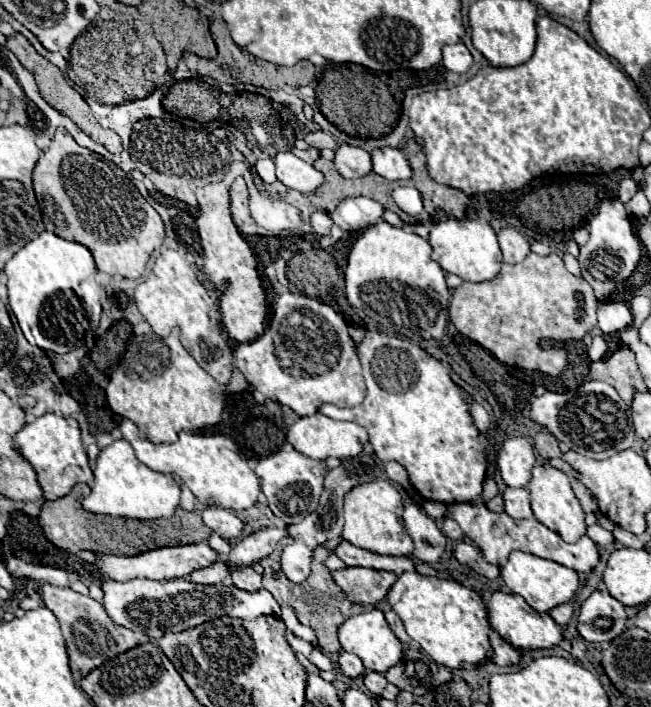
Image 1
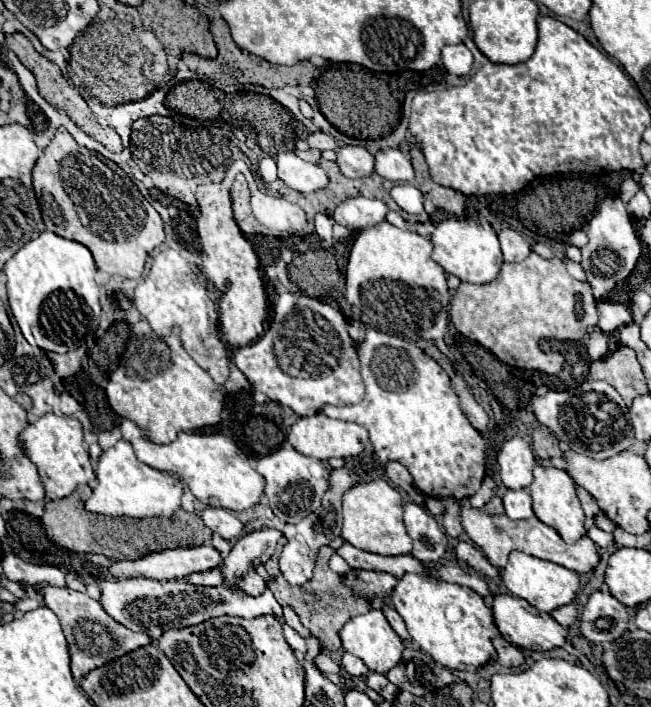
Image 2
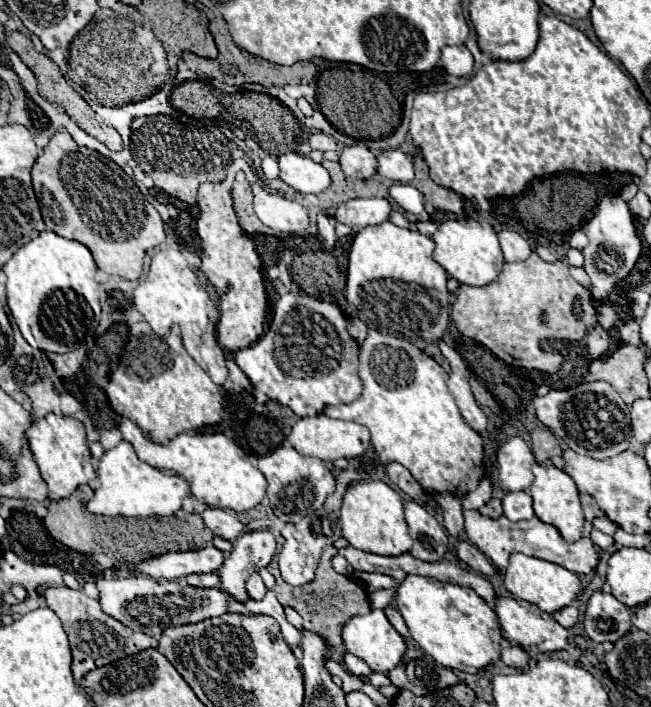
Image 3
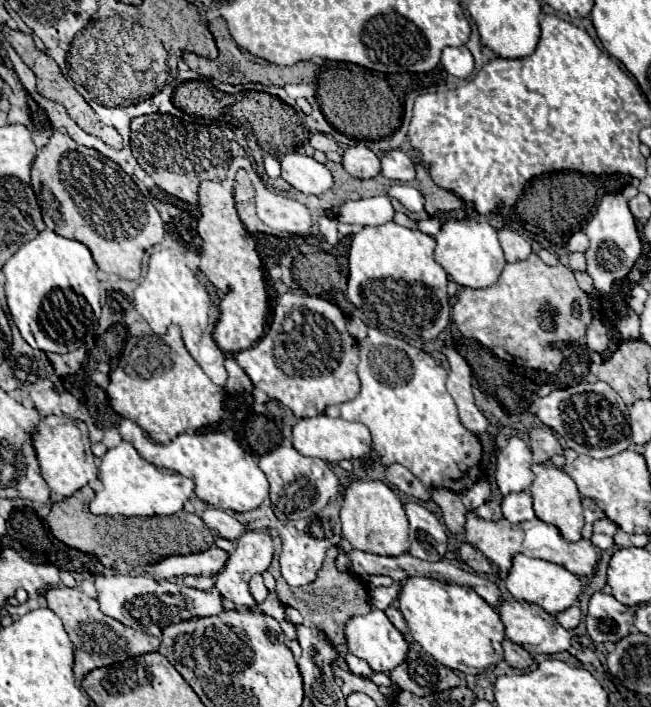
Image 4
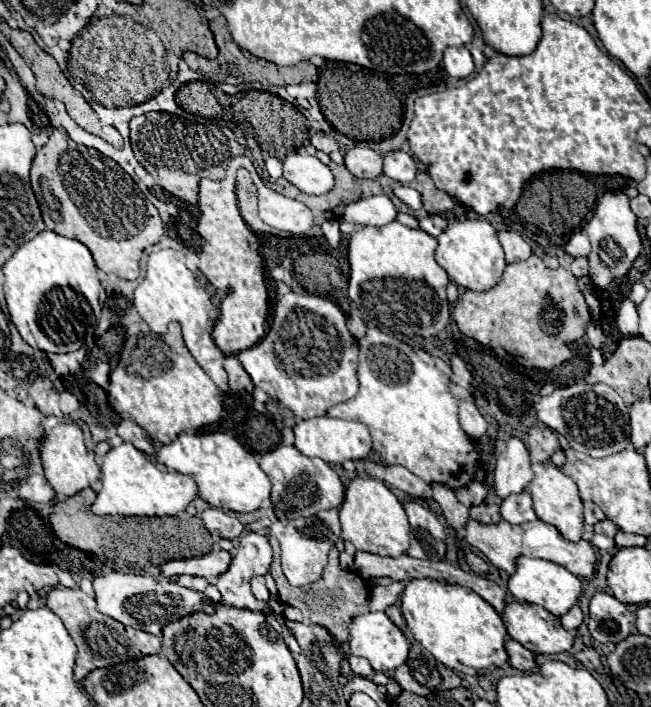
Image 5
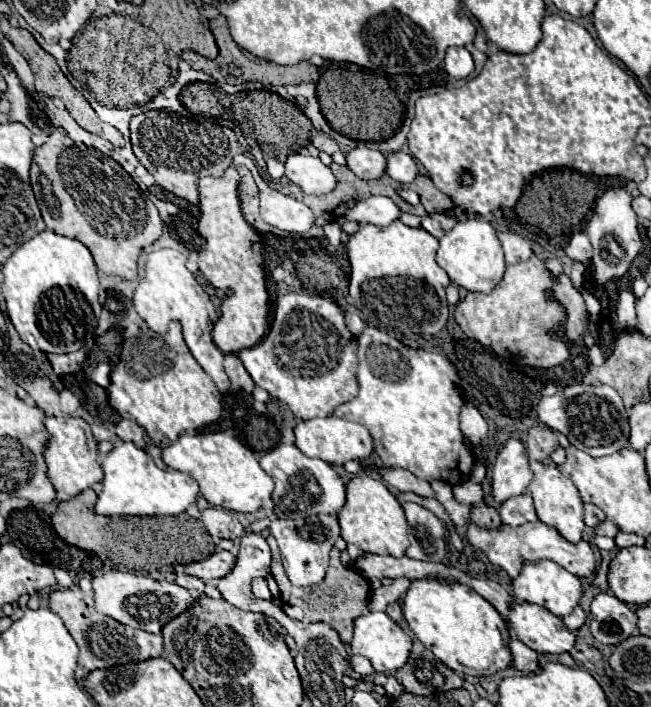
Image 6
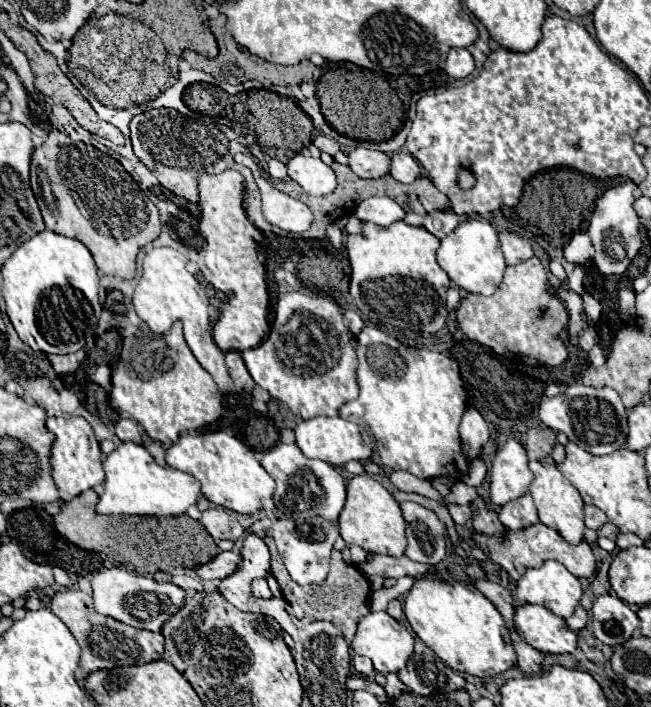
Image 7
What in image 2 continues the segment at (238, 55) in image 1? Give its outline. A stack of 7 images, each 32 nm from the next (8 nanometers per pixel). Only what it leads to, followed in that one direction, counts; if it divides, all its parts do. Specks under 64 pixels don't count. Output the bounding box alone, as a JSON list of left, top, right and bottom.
[182,18,316,88]

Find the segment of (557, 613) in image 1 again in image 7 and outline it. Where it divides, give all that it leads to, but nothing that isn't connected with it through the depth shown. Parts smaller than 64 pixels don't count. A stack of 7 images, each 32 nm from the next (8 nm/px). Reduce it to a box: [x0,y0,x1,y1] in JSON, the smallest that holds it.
[566,606,588,632]

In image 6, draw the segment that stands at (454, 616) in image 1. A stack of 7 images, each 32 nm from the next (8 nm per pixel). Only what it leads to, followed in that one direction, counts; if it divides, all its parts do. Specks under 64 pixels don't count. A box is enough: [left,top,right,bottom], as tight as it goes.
[402,578,512,676]

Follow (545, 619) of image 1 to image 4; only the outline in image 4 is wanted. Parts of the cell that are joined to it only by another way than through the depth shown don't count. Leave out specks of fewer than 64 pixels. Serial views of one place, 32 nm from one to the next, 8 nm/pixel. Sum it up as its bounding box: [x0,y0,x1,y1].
[498,600,572,656]

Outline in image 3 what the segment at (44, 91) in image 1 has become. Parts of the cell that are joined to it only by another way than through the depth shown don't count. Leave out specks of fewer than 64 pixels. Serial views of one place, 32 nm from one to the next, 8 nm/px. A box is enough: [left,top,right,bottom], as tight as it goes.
[6,32,122,152]

